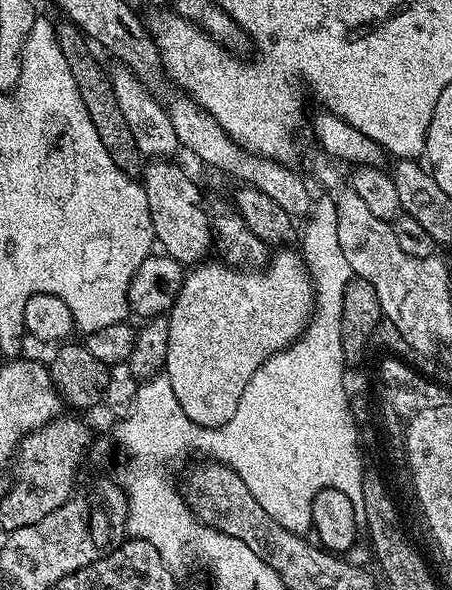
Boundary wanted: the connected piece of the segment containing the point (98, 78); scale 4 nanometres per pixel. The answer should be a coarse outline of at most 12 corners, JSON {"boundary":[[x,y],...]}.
{"boundary":[[71,21],[55,24],[58,49],[106,153],[142,171],[134,133],[114,101],[108,71]]}

